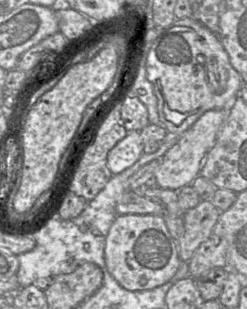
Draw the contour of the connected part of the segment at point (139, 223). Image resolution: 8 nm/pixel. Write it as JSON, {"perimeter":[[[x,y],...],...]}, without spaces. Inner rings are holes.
{"perimeter":[[[117,215],[105,241],[107,270],[126,290],[151,290],[167,283],[177,272],[181,259],[178,241],[168,231],[161,215]]]}

